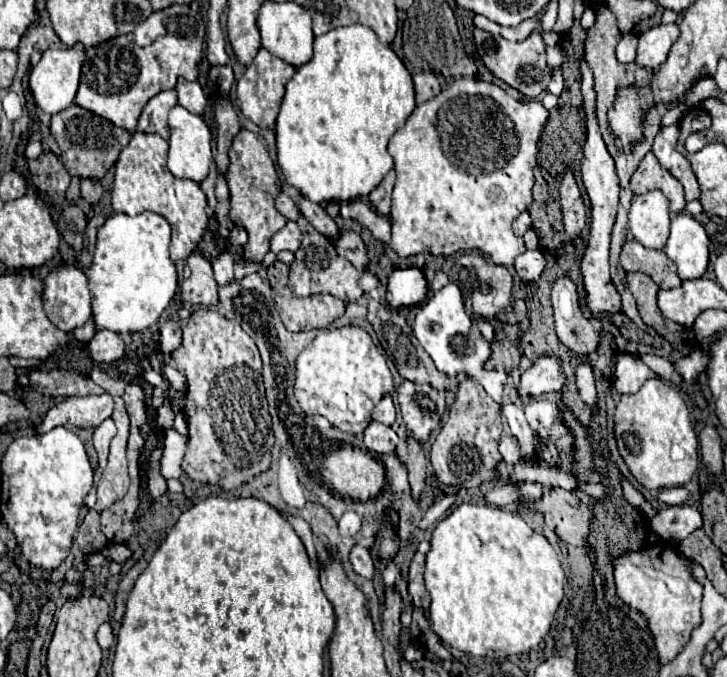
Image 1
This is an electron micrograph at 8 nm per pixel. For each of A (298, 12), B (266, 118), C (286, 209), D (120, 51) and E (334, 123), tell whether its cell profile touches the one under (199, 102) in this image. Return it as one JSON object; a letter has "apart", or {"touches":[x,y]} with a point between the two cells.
{"A":"apart","B":"apart","C":"apart","D":{"touches":[176,85]},"E":"apart"}

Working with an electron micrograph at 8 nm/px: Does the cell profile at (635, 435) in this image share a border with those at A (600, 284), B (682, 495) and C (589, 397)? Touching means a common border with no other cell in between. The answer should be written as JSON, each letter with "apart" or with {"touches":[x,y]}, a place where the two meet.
{"A":"apart","B":{"touches":[669,488]},"C":"apart"}

